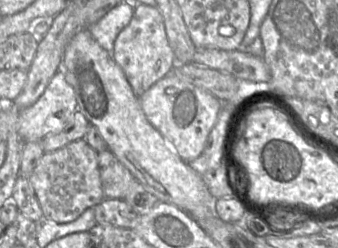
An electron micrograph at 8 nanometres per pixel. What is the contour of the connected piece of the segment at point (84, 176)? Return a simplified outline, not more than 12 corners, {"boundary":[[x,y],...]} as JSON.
{"boundary":[[85,139],[44,153],[29,176],[44,218],[69,223],[101,203]]}

